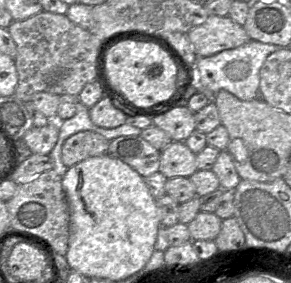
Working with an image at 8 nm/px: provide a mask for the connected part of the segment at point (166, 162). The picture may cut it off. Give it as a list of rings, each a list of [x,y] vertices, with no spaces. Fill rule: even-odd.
[[[172,141],[161,150],[159,172],[167,179],[189,177],[197,170],[196,154],[184,141]]]

